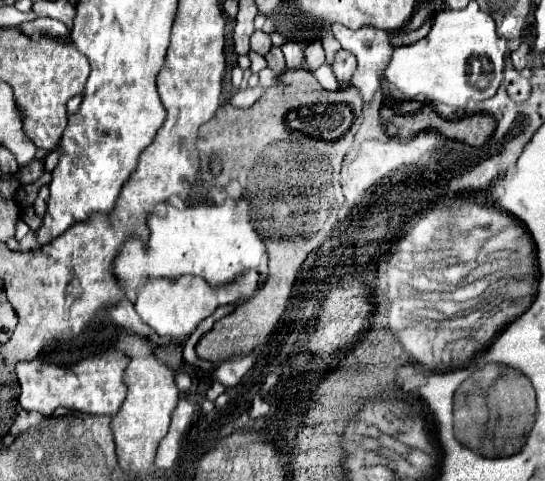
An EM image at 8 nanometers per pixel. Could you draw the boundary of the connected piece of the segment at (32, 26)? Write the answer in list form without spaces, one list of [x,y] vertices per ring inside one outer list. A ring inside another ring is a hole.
[[[40,17],[36,21],[28,21],[18,25],[18,29],[32,37],[32,35],[44,35],[44,37],[52,37],[52,39],[66,39],[70,41],[70,29],[58,21],[58,19],[50,19],[50,17]]]

